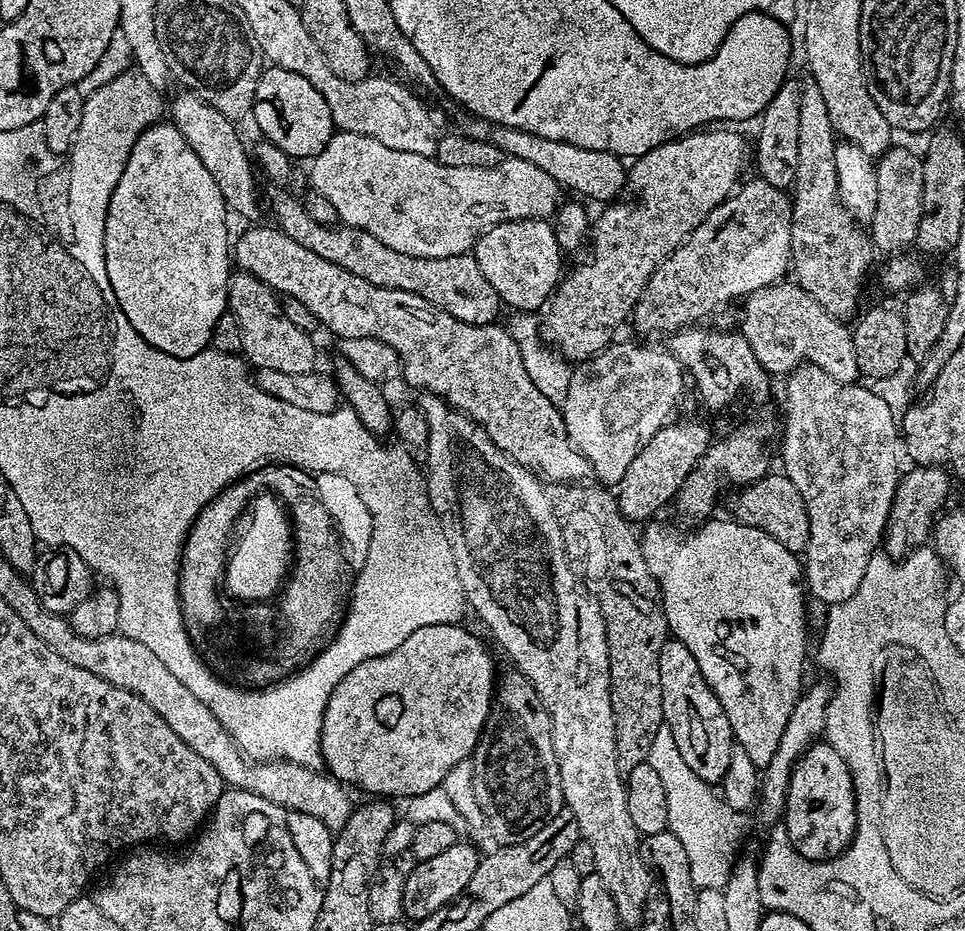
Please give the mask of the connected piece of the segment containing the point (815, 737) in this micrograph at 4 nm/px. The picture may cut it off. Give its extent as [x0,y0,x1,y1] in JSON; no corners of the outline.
[758,684,832,826]

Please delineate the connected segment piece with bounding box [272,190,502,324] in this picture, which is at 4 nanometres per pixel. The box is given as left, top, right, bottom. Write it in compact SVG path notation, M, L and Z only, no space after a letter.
M276 190L272 196L272 216L276 219L273 221L275 227L294 238L298 246L306 246L306 250L318 254L318 258L326 258L326 262L334 262L334 266L342 266L342 270L350 270L350 274L358 274L358 278L366 278L366 282L374 286L406 290L406 294L420 296L467 324L491 324L497 319L502 309L500 295L486 282L486 274L478 270L475 255L418 258L398 254L398 250L390 250L390 246L378 242L374 234L366 234L366 230L314 222L314 218L306 214L303 203L284 191L288 190Z

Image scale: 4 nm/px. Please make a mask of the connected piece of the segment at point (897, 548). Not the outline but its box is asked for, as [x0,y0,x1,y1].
[882,466,949,558]

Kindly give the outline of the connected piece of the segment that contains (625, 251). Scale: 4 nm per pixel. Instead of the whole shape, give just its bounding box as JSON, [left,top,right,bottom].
[542,126,750,362]

